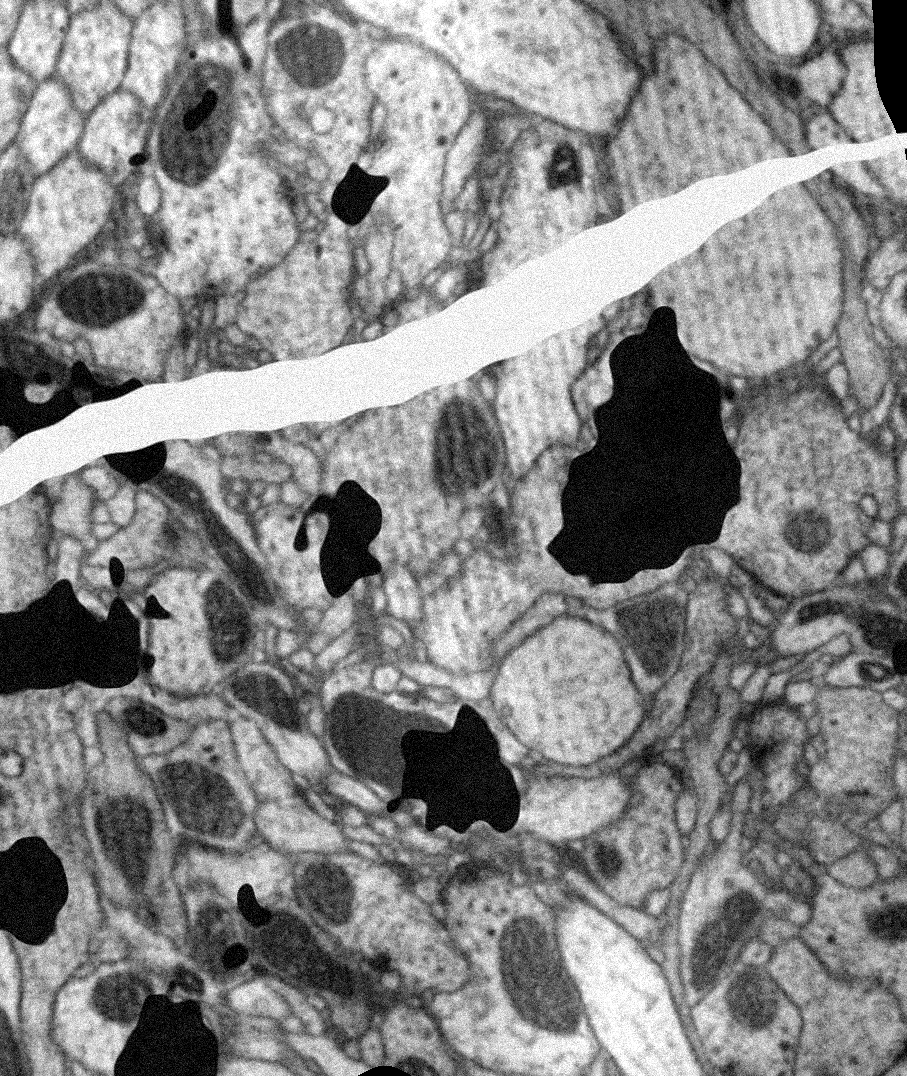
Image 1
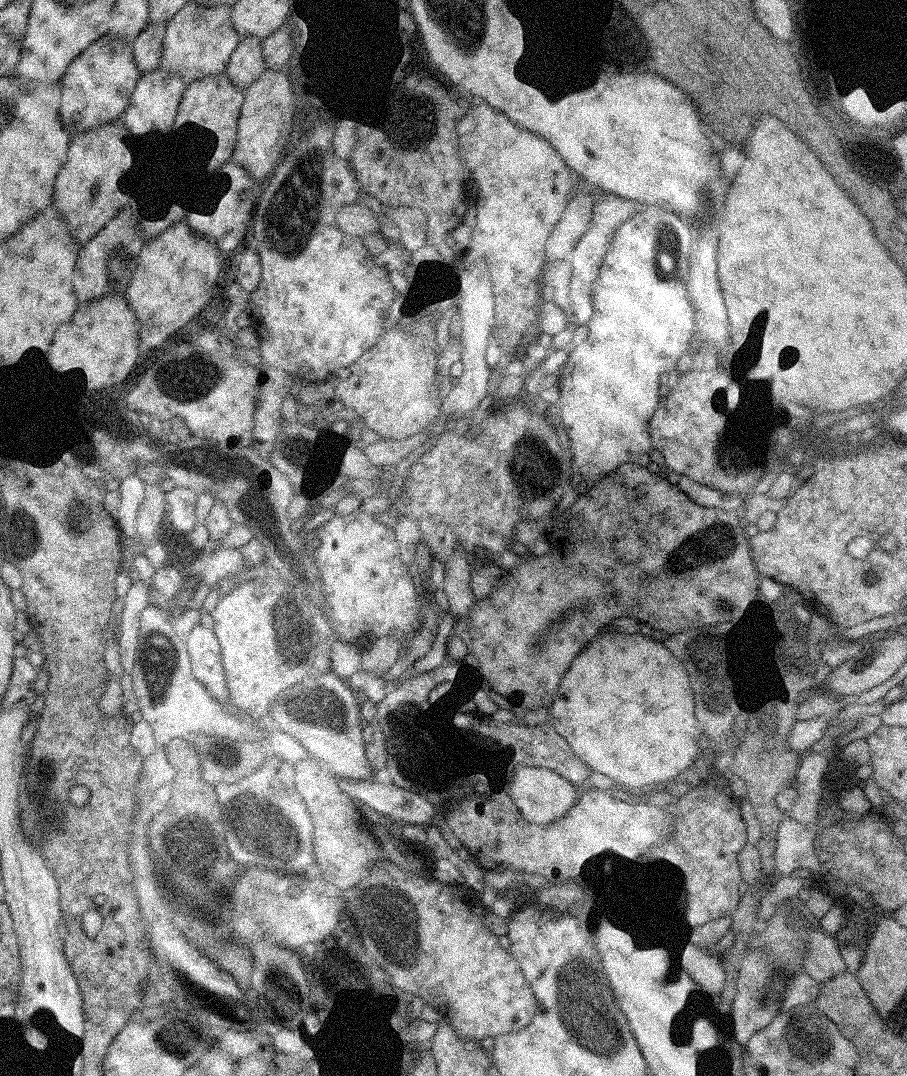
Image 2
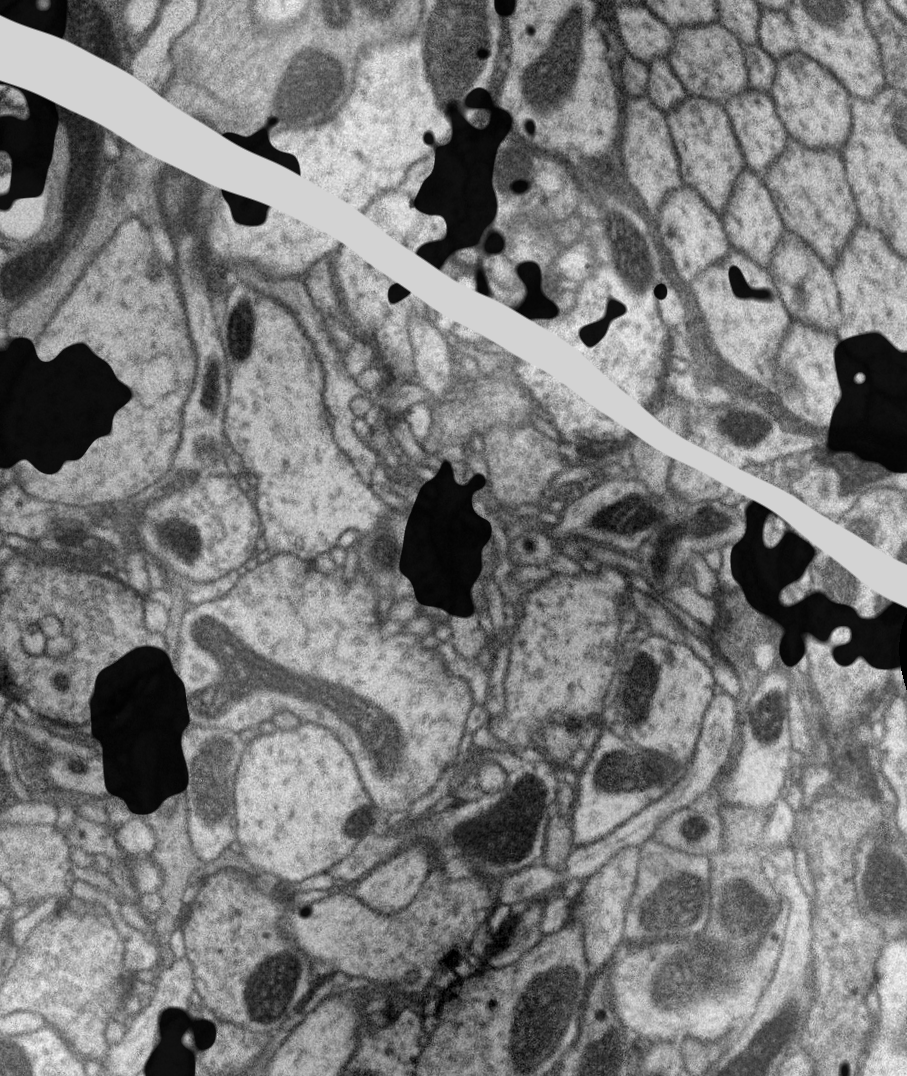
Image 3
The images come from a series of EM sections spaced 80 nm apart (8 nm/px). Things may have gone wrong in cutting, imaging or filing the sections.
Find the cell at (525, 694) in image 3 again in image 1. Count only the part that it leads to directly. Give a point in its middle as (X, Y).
(299, 562)

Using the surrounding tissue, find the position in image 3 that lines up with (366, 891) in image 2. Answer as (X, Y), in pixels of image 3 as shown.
(567, 976)

